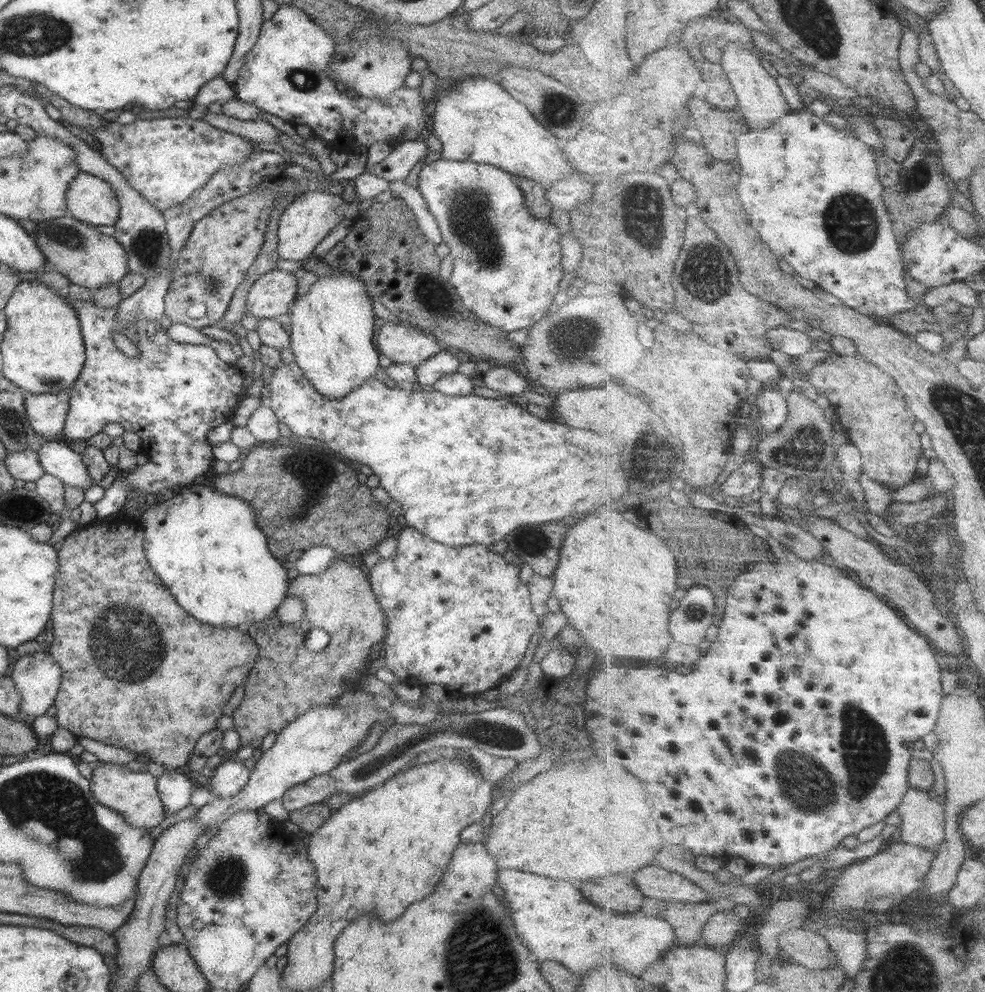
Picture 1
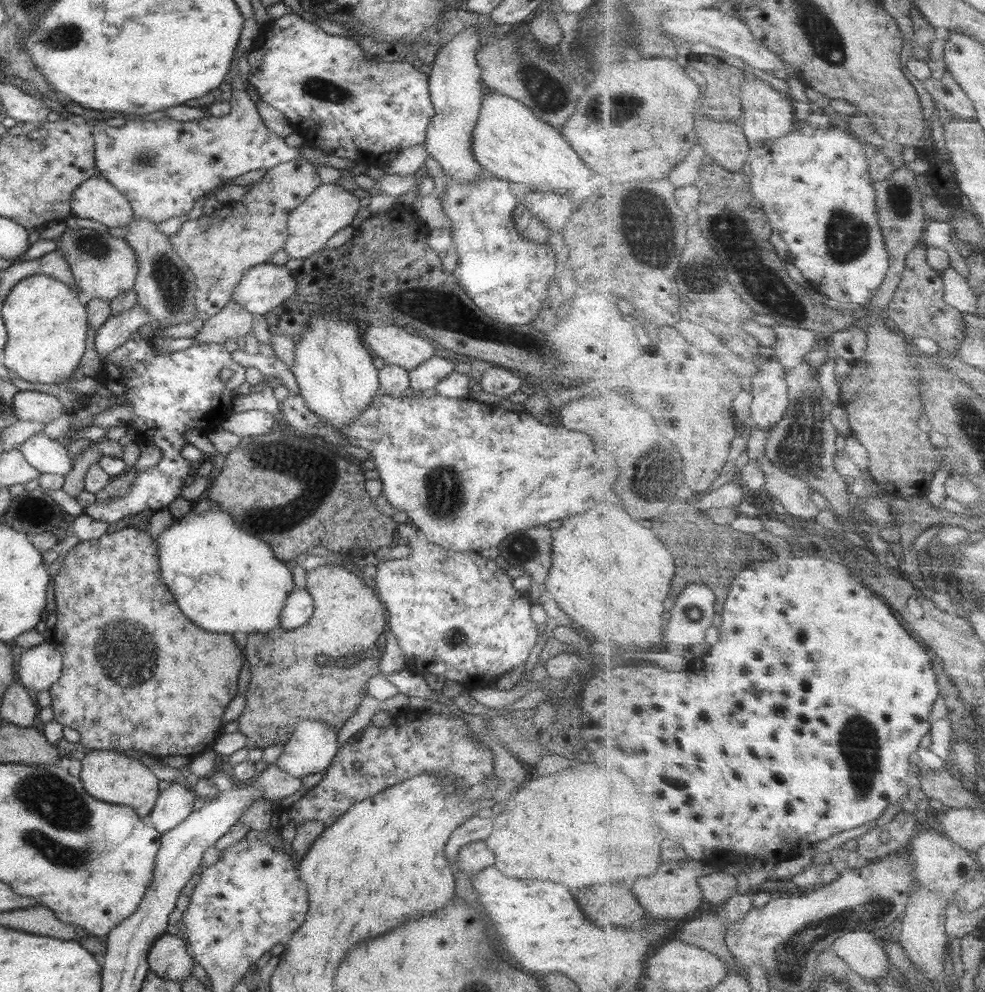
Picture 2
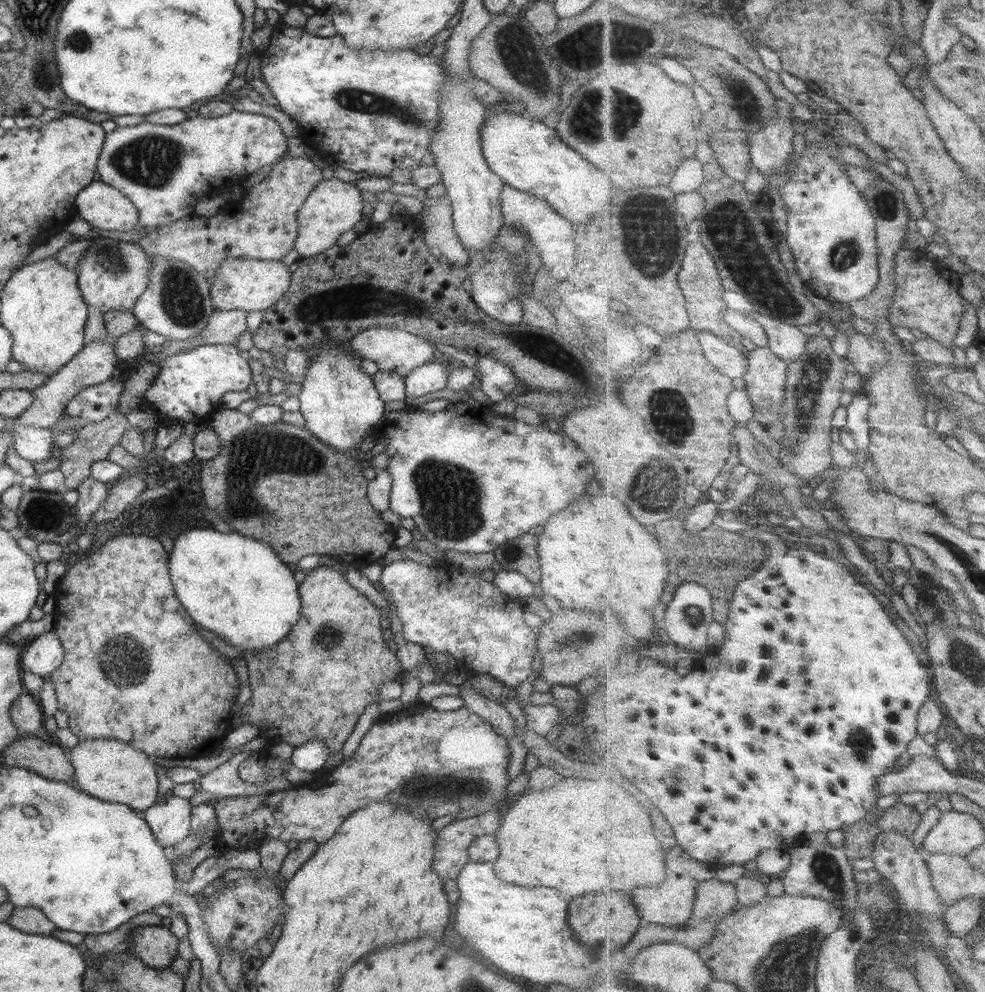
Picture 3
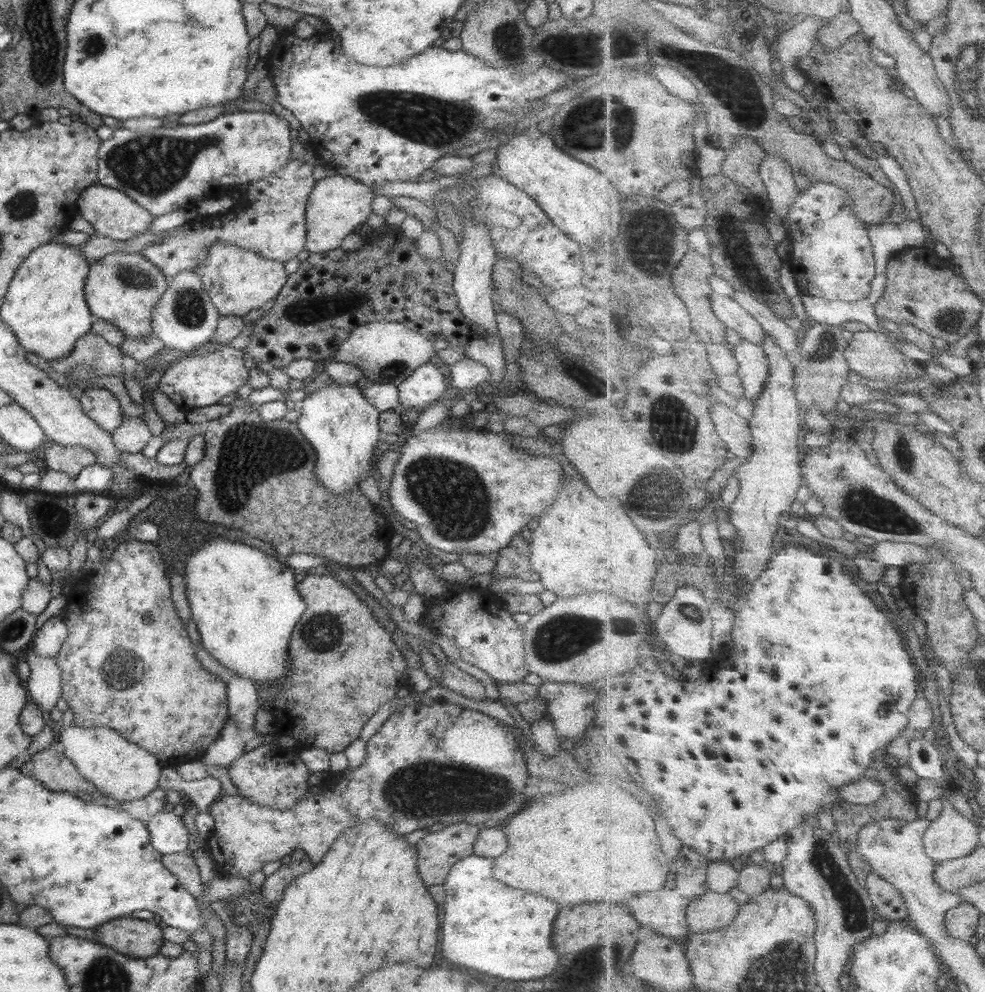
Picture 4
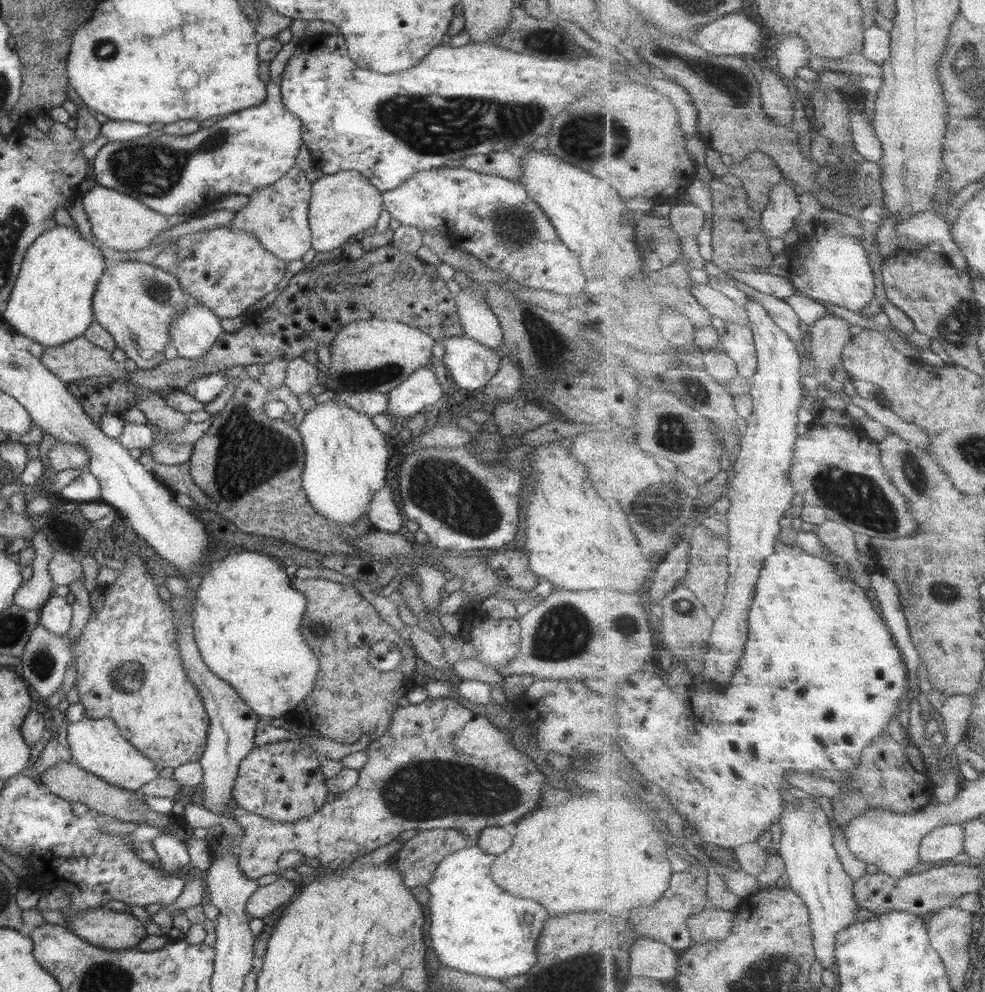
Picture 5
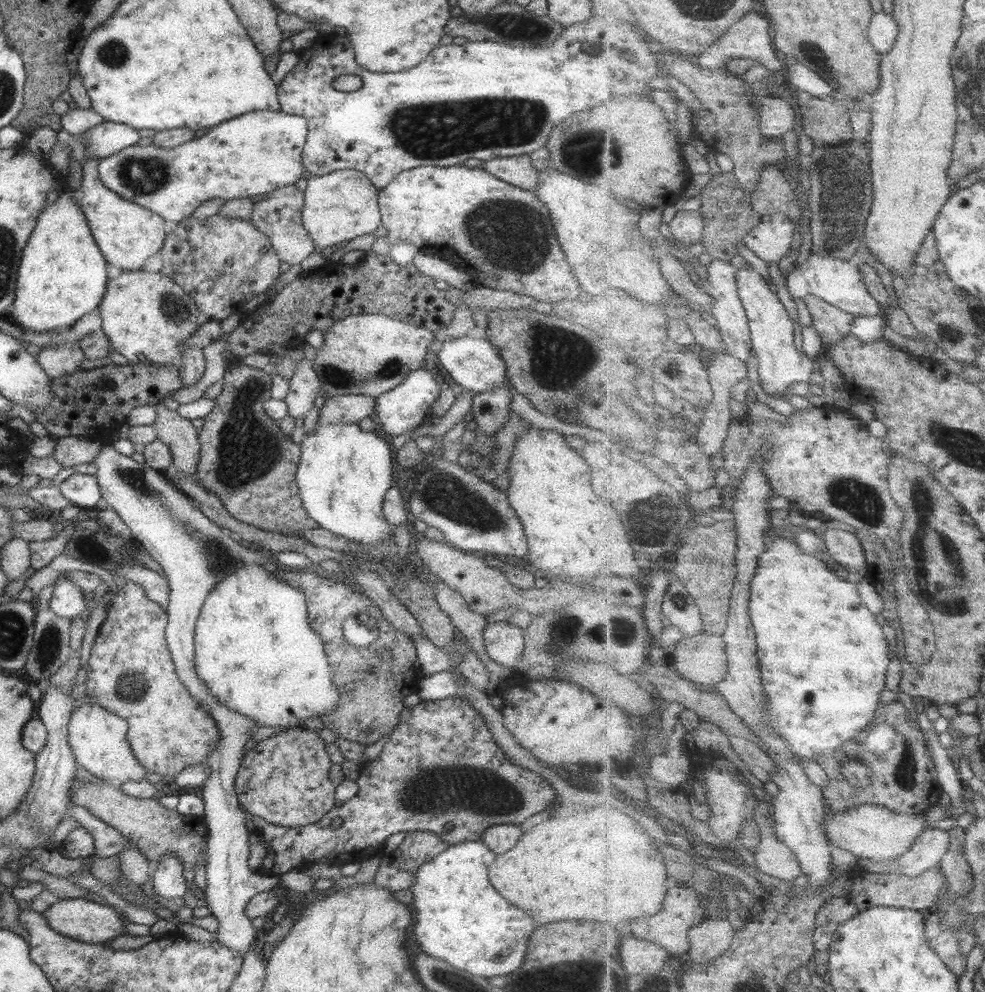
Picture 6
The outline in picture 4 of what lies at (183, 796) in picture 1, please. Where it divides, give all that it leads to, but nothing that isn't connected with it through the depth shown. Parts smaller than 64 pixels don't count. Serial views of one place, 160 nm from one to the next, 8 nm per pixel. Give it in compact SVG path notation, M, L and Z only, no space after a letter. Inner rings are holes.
M163 812L153 815L146 824L153 850L161 855L177 854L187 848L188 830L175 813Z

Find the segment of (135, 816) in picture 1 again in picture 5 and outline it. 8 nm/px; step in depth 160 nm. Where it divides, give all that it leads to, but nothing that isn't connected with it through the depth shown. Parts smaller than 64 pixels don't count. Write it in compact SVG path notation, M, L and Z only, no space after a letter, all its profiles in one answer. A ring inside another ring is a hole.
M82 717L77 722L67 723L62 732L62 742L69 747L72 762L79 768L86 770L89 774L122 789L138 792L138 788L146 782L157 778L158 768L153 761L145 758L136 748L129 745L127 740L120 736L116 724L111 719L92 719Z

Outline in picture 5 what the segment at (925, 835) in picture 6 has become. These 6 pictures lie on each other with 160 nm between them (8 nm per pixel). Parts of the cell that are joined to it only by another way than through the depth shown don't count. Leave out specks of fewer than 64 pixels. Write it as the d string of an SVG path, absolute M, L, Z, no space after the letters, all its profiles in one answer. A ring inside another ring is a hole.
M961 823L938 826L921 841L920 859L937 865L941 860L951 860L963 854L964 844L965 831Z

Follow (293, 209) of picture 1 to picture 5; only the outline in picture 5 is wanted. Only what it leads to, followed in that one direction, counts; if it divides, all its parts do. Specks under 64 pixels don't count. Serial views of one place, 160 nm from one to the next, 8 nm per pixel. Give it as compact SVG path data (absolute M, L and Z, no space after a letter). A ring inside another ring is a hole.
M339 171L315 179L311 183L307 212L311 249L329 252L342 246L347 238L375 227L382 209L381 194L357 171Z

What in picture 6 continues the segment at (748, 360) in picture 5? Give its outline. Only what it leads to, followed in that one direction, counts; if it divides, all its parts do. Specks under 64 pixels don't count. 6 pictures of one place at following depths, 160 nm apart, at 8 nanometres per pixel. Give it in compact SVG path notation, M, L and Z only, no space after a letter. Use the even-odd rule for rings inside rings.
M714 258L707 268L710 286L706 291L714 296L711 310L717 320L717 328L722 333L723 342L726 344L726 352L747 362L751 358L752 334L750 332L750 320L738 293L738 270L735 266L731 266L729 262L717 258Z

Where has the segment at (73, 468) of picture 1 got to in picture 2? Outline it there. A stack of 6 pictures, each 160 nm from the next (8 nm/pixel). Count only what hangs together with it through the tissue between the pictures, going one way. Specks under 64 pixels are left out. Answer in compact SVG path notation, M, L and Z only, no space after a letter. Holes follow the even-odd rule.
M37 433L26 438L19 446L21 456L39 474L56 474L62 477L71 470L72 460L57 441Z

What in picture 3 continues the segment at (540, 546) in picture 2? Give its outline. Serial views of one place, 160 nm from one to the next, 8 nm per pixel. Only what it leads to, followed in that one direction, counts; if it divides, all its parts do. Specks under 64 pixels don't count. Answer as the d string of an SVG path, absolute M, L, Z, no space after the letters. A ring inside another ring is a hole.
M523 534L506 540L492 552L503 571L515 571L535 586L533 596L540 598L540 564L536 551L537 538Z

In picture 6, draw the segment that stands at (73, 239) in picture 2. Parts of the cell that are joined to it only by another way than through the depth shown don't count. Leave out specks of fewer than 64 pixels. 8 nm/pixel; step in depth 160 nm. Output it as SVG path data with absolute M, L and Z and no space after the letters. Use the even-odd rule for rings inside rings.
M132 270L131 272L121 272L113 279L108 279L106 282L106 289L99 303L100 315L99 318L101 320L101 330L102 333L109 338L109 342L111 342L111 348L124 356L129 363L138 365L140 363L144 363L145 365L159 365L159 364L167 364L168 366L171 364L178 364L178 359L182 354L182 351L179 352L177 350L177 346L182 344L183 340L189 338L189 336L193 335L197 329L205 322L205 318L201 314L200 310L197 308L194 300L180 287L177 286L173 281L171 281L166 276L163 276L160 272L147 272L143 270Z

